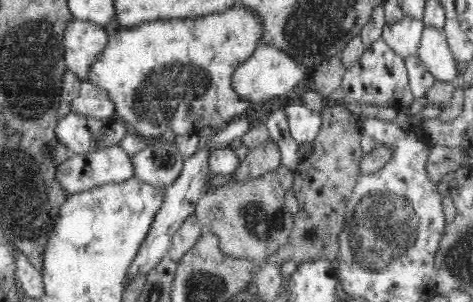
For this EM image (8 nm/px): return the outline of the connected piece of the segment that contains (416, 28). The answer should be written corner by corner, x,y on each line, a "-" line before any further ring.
404,16
394,26
384,27
383,40
405,60
416,57
425,27
422,20

